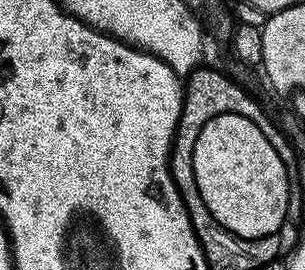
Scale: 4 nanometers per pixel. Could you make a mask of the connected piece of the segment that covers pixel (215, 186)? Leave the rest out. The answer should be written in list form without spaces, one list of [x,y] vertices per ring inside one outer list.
[[[224,111],[202,125],[202,133],[198,133],[192,150],[192,177],[195,193],[204,194],[208,207],[212,207],[232,231],[240,231],[240,235],[257,235],[259,239],[275,236],[287,216],[288,185],[282,158],[274,145],[266,141],[262,129],[238,113]]]

